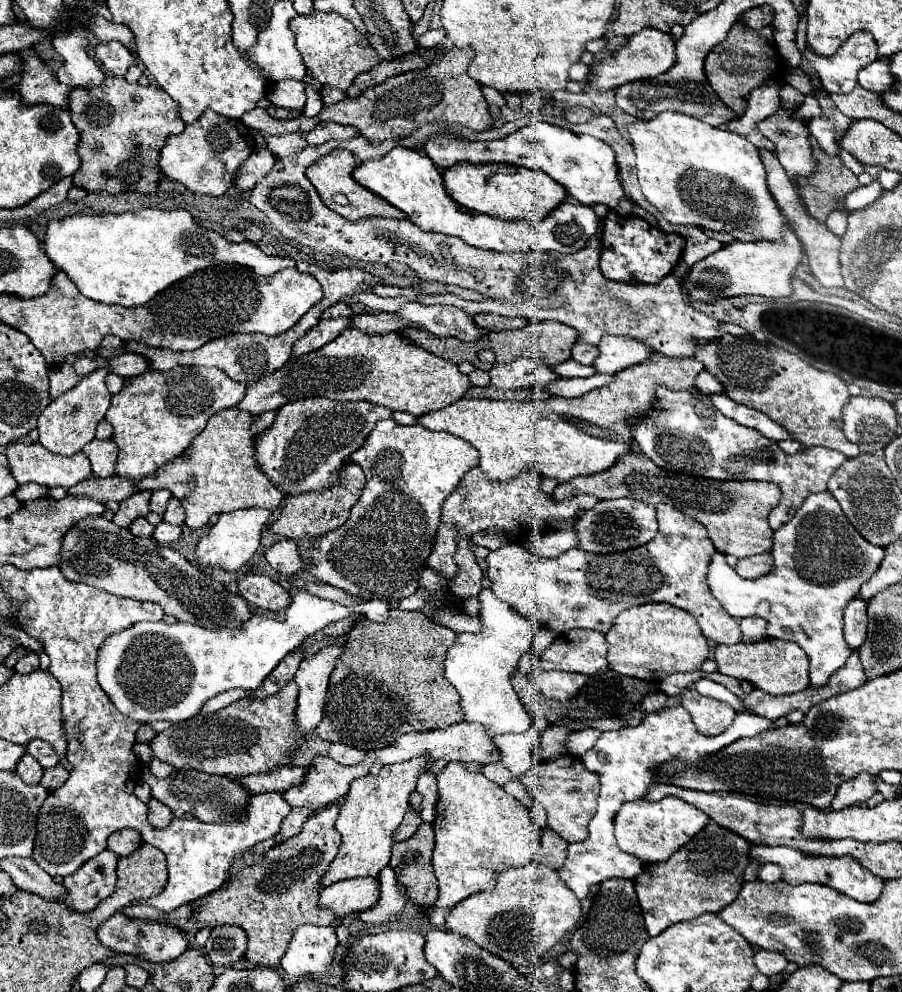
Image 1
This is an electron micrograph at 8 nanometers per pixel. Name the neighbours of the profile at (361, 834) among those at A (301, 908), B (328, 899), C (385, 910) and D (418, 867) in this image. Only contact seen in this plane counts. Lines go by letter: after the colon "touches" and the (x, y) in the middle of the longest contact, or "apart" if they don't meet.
A: touches (338, 846)
B: touches (350, 878)
C: touches (382, 870)
D: touches (390, 853)

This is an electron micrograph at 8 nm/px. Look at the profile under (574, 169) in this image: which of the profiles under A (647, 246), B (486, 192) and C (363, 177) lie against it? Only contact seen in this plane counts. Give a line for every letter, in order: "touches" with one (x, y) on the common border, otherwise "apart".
A: touches (633, 217)
B: touches (517, 166)
C: touches (432, 160)

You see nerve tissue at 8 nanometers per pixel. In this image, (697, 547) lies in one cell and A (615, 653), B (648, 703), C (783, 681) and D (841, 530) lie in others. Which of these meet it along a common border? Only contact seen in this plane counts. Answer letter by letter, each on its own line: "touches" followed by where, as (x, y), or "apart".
A: touches (670, 605)
B: apart
C: touches (728, 644)
D: touches (712, 593)

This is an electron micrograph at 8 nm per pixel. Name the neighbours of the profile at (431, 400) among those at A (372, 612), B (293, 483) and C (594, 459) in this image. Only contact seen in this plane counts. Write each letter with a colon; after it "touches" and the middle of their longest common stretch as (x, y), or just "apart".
A: apart
B: touches (338, 401)
C: touches (442, 408)

